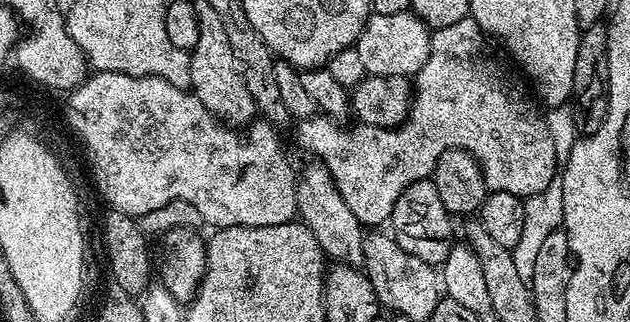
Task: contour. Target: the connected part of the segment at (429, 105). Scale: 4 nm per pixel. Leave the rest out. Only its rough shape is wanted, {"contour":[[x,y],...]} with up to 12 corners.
{"contour":[[470,16],[433,29],[397,128],[297,125],[364,226],[453,148],[490,192],[560,161],[527,81]]}

